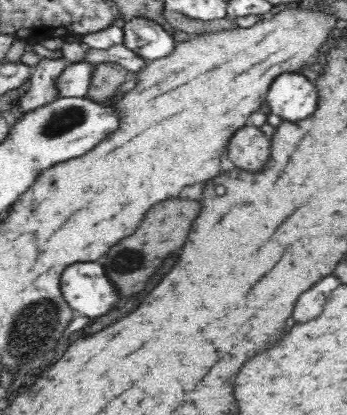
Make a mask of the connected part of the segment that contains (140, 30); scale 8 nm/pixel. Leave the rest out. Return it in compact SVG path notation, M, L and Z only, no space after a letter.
M125 18L123 44L144 59L160 59L173 52L175 39L170 30L159 23L143 18Z

